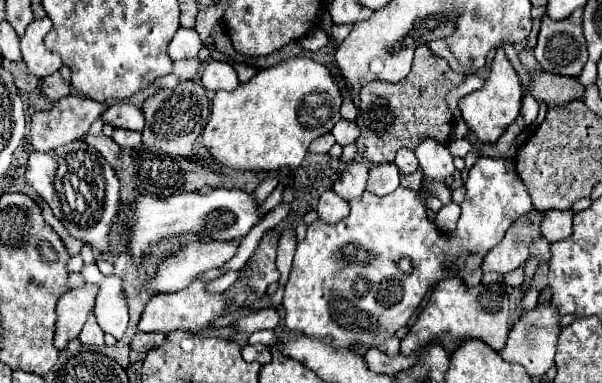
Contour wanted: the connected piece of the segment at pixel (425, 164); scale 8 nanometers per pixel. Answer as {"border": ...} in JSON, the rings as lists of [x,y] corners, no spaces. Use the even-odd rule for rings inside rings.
{"border":[[[423,139],[419,141],[415,155],[423,169],[423,175],[433,181],[445,181],[455,171],[447,143],[439,143],[435,139]]]}

